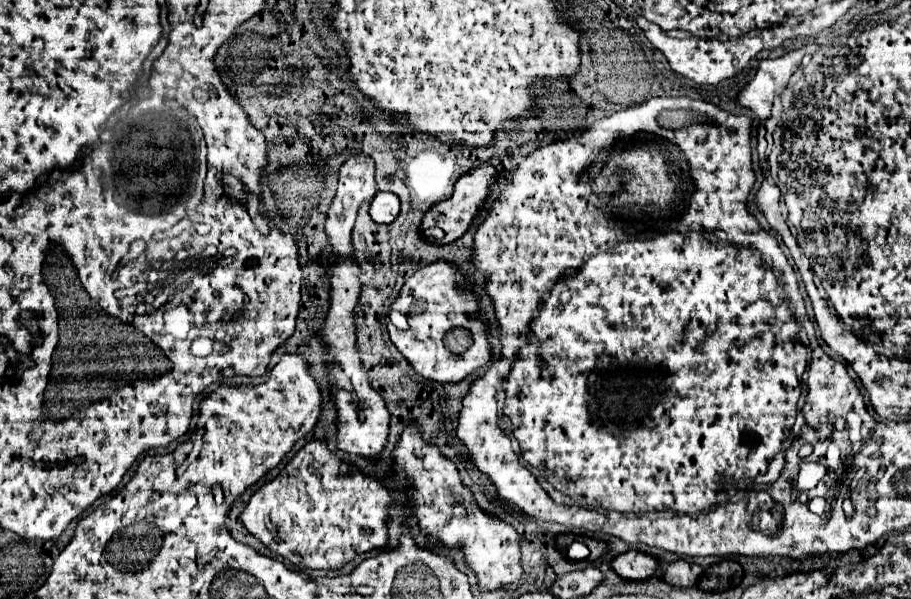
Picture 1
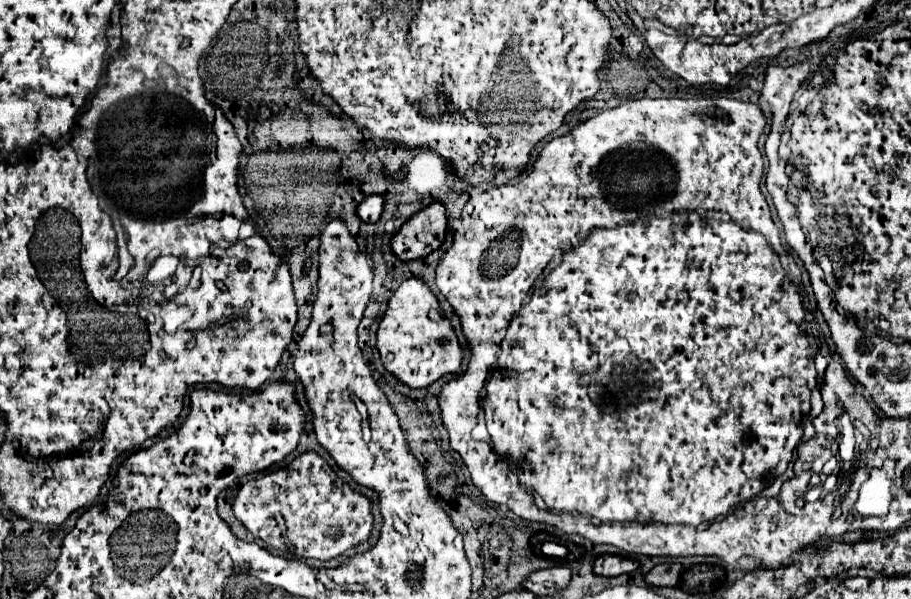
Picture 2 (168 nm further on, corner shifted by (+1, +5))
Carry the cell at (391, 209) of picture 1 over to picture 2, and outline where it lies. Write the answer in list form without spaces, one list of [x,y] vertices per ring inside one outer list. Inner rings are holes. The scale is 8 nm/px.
[[[371,195],[359,203],[357,217],[365,223],[375,223],[375,221],[379,221],[381,211],[383,211],[383,199],[379,195]]]

